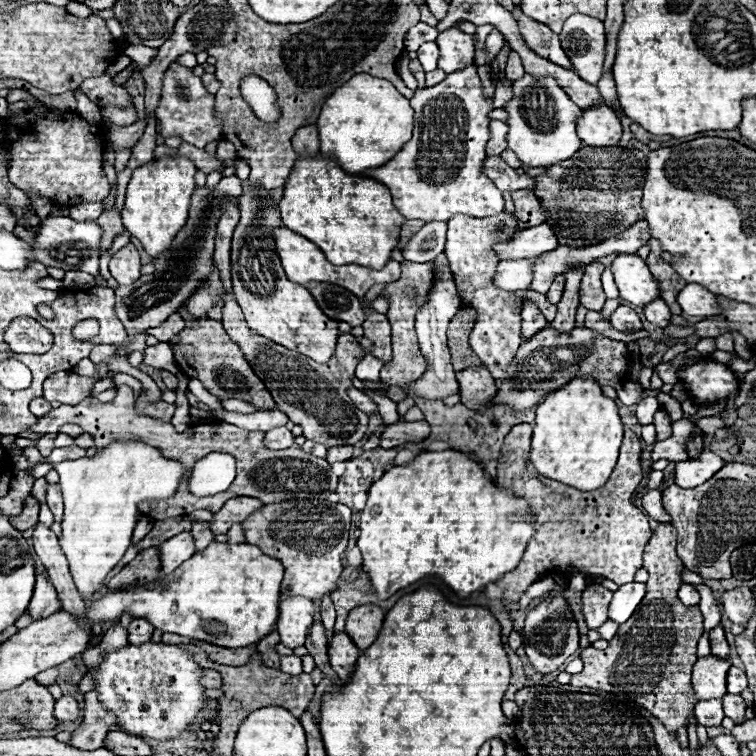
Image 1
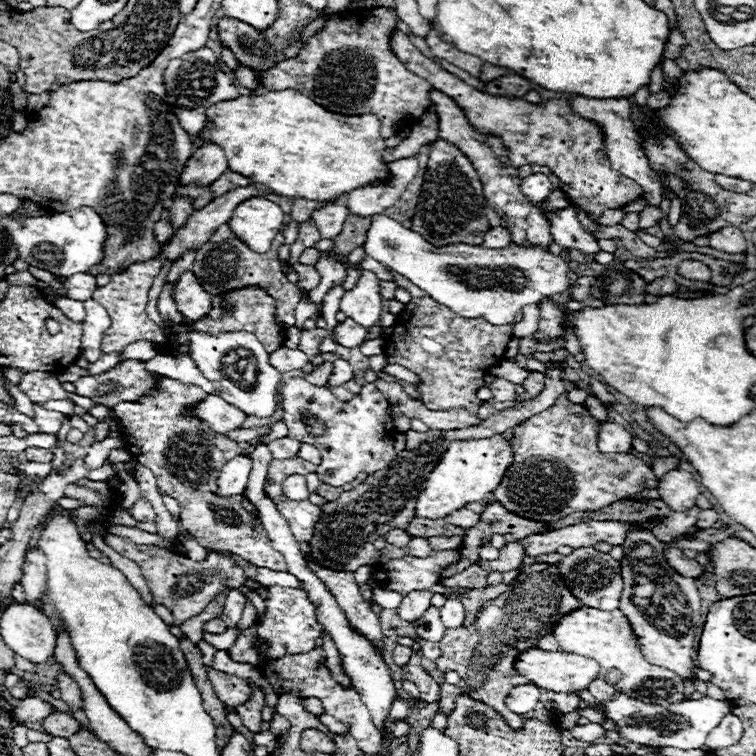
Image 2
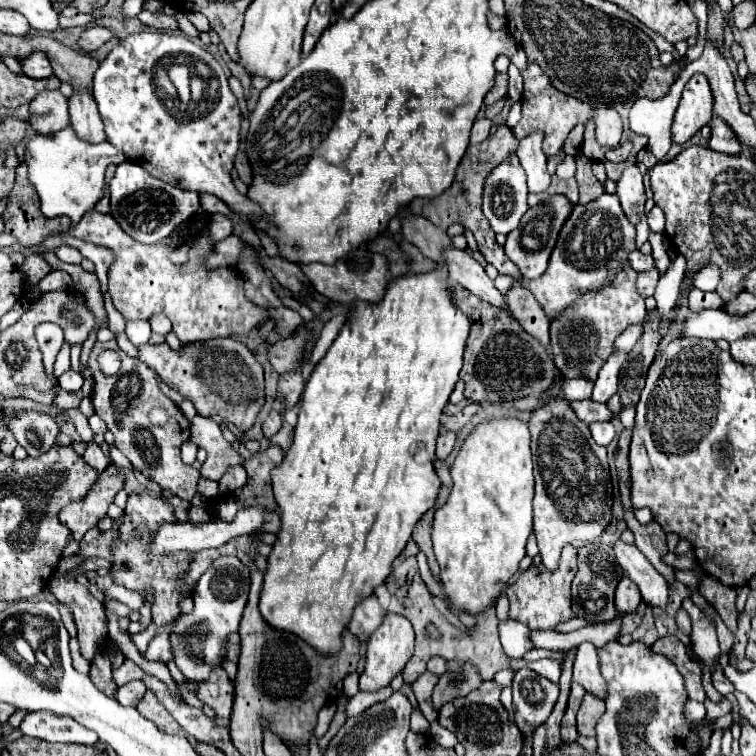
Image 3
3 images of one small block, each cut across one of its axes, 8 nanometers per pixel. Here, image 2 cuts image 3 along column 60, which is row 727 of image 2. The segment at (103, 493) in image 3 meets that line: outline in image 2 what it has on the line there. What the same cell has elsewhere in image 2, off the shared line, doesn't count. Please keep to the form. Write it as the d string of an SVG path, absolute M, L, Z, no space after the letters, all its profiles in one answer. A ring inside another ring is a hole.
M532 564L524 566L524 572L512 582L510 590L488 602L480 612L478 620L472 626L446 630L446 636L440 640L442 656L436 660L436 666L442 672L456 670L460 674L460 688L466 696L488 704L494 708L512 730L522 728L522 716L511 712L504 698L510 694L510 688L528 683L526 678L516 674L514 660L520 652L534 648L536 640L550 634L556 618L570 610L580 608L580 600L576 600L560 576L556 574L556 566L552 564Z

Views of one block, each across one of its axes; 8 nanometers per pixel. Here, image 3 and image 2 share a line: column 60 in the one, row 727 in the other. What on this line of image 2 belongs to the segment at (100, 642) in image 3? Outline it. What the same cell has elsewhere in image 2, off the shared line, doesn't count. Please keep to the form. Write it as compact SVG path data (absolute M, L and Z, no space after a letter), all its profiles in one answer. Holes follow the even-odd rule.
M588 722L586 726L574 726L570 732L576 740L582 740L582 742L594 742L600 736L606 736L606 730L600 724L592 724L592 722Z

